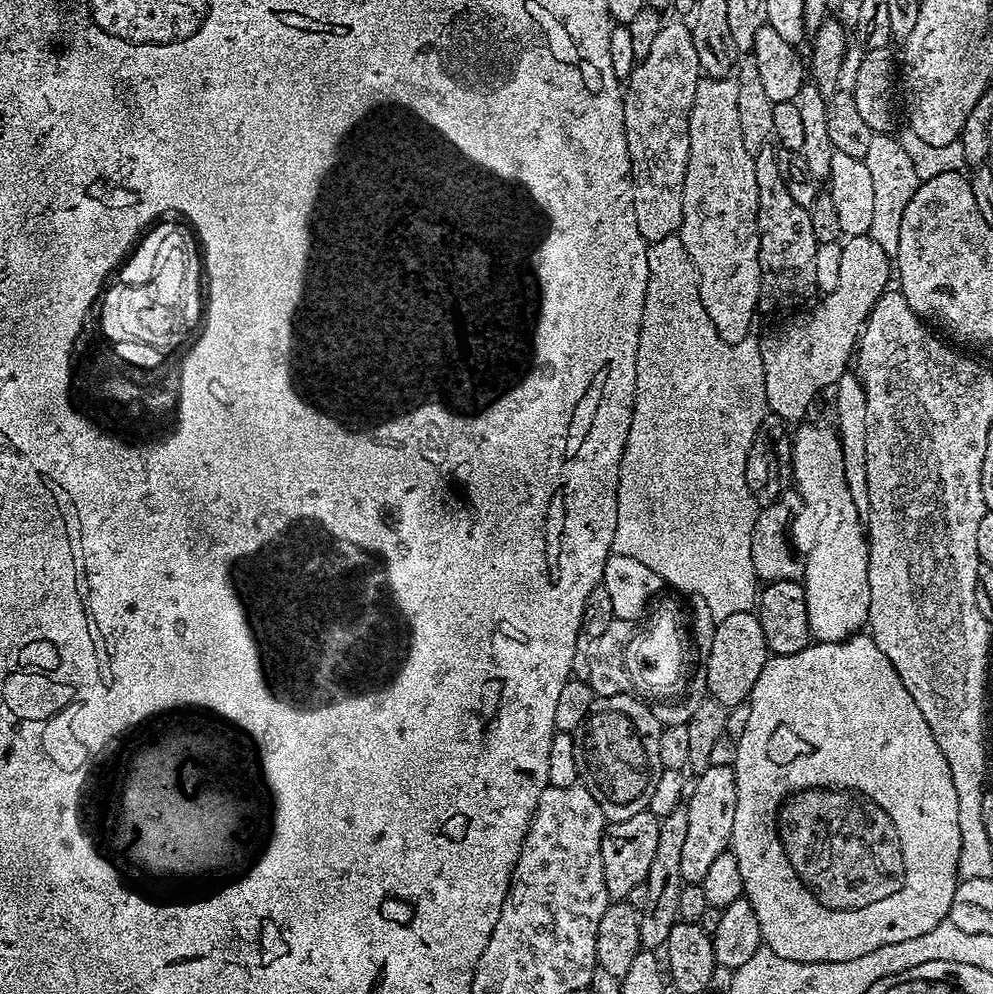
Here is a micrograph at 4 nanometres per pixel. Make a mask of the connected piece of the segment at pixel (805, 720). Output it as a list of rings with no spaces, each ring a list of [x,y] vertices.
[[[857,634],[857,635],[854,635],[854,636],[849,636],[849,637],[848,637],[848,639],[846,639],[846,640],[839,640],[839,641],[838,641],[838,642],[826,642],[826,643],[825,643],[825,644],[821,644],[821,643],[819,643],[819,642],[814,642],[814,643],[811,643],[811,644],[810,644],[810,645],[809,645],[809,647],[806,647],[806,648],[803,648],[803,650],[801,650],[801,652],[799,652],[799,653],[798,653],[798,654],[794,654],[794,655],[793,655],[793,656],[773,656],[773,655],[769,655],[769,657],[768,657],[768,661],[767,661],[767,662],[766,662],[766,666],[762,666],[762,674],[758,674],[758,682],[754,682],[754,690],[753,690],[753,691],[752,691],[752,693],[751,693],[751,694],[749,694],[749,695],[748,695],[748,699],[747,699],[747,701],[746,701],[746,703],[747,703],[747,704],[748,704],[748,705],[749,705],[749,706],[750,706],[750,719],[749,719],[749,720],[748,720],[748,721],[747,721],[747,722],[746,722],[746,730],[742,730],[742,734],[741,734],[741,735],[740,735],[740,737],[739,737],[739,738],[738,738],[738,739],[737,739],[737,740],[736,740],[736,762],[735,762],[735,765],[734,765],[734,767],[735,767],[735,770],[736,770],[736,785],[737,785],[737,786],[738,786],[738,806],[737,806],[737,808],[736,808],[736,809],[735,809],[735,810],[734,810],[734,830],[733,830],[733,831],[732,831],[732,843],[731,843],[731,845],[730,845],[730,851],[732,851],[732,853],[733,853],[733,854],[734,854],[734,858],[738,858],[738,870],[739,870],[739,872],[741,872],[741,874],[742,874],[742,882],[743,882],[743,883],[744,883],[744,896],[745,896],[745,897],[746,897],[746,899],[747,899],[747,900],[748,900],[748,901],[749,901],[749,902],[750,902],[750,906],[754,906],[754,914],[758,914],[758,926],[759,926],[759,927],[760,927],[760,929],[761,929],[761,930],[762,930],[762,944],[763,944],[763,947],[765,947],[765,948],[768,948],[768,949],[769,949],[769,950],[771,950],[771,951],[772,951],[772,952],[773,952],[773,953],[774,953],[774,954],[778,954],[778,958],[790,958],[790,962],[850,962],[850,958],[862,958],[862,954],[870,954],[870,950],[878,950],[878,946],[886,946],[886,945],[887,945],[887,944],[893,944],[893,943],[894,943],[894,942],[906,942],[906,941],[907,941],[907,940],[908,940],[908,939],[909,939],[909,938],[918,938],[918,934],[926,934],[926,933],[928,933],[928,932],[929,932],[929,930],[934,930],[934,926],[938,926],[938,925],[939,925],[939,924],[941,924],[941,922],[942,922],[942,921],[944,921],[944,920],[946,920],[946,919],[948,919],[948,911],[949,911],[949,910],[950,910],[950,902],[954,902],[954,890],[955,890],[955,889],[956,889],[956,885],[957,885],[957,883],[958,883],[958,877],[959,877],[959,874],[960,874],[960,871],[959,871],[959,870],[958,870],[958,850],[959,850],[959,849],[960,849],[960,835],[959,835],[959,834],[958,834],[958,794],[957,794],[957,793],[956,793],[956,792],[955,792],[955,790],[954,790],[954,778],[953,778],[953,777],[952,777],[952,775],[951,775],[951,774],[950,774],[950,766],[946,766],[946,758],[942,758],[942,750],[938,750],[938,742],[934,742],[934,734],[930,734],[930,726],[926,726],[926,718],[922,718],[922,710],[918,710],[918,706],[917,706],[917,704],[915,704],[915,703],[914,703],[914,698],[910,698],[910,690],[906,690],[906,686],[902,686],[902,678],[898,678],[898,670],[894,670],[894,666],[893,666],[893,665],[892,665],[892,663],[891,663],[891,662],[890,662],[890,658],[886,658],[886,654],[882,654],[882,650],[878,650],[878,646],[877,646],[877,645],[876,645],[876,644],[875,644],[875,643],[874,643],[874,642],[873,642],[873,640],[872,640],[872,638],[871,638],[871,635],[868,635],[868,634]]]

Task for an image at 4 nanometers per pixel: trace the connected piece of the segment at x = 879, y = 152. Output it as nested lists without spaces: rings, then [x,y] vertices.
[[[892,134],[873,135],[863,161],[866,170],[870,170],[870,179],[874,186],[874,215],[870,221],[867,236],[882,248],[890,258],[898,254],[898,238],[902,231],[902,214],[906,214],[906,205],[918,190],[922,176],[916,173],[916,164],[912,156],[895,140]]]

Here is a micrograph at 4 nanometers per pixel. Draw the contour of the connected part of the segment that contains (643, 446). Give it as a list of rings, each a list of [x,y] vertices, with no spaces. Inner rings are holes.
[[[679,235],[667,236],[661,240],[654,240],[648,246],[648,281],[646,282],[646,302],[642,310],[642,326],[638,334],[638,358],[636,359],[636,397],[634,398],[634,414],[632,415],[632,425],[630,426],[630,434],[626,438],[626,446],[622,454],[622,462],[620,463],[620,473],[618,474],[618,526],[614,530],[614,542],[612,543],[612,551],[615,555],[625,556],[626,558],[635,558],[637,562],[643,562],[649,570],[654,570],[654,574],[658,574],[658,578],[665,585],[668,584],[669,589],[675,590],[680,594],[691,594],[692,596],[701,596],[706,598],[706,606],[710,606],[710,614],[713,620],[725,620],[730,618],[730,614],[742,614],[743,612],[753,611],[754,605],[758,600],[758,577],[754,570],[754,558],[750,558],[750,534],[754,534],[754,522],[756,521],[756,513],[758,505],[756,499],[750,494],[750,490],[746,486],[746,454],[750,454],[750,446],[761,435],[760,427],[764,424],[764,416],[769,415],[768,403],[766,402],[766,386],[764,385],[764,363],[762,362],[762,354],[759,347],[753,346],[733,346],[728,344],[714,330],[714,326],[710,322],[710,318],[706,314],[706,310],[702,306],[702,298],[700,297],[700,279],[696,276],[696,267],[692,265],[692,260],[686,254],[686,250],[682,246]]]

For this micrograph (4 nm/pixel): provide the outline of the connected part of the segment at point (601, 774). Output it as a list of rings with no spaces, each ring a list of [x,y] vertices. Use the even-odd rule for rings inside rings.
[[[635,695],[593,699],[587,718],[574,733],[574,758],[578,762],[579,783],[594,794],[594,802],[602,806],[605,821],[648,811],[650,794],[654,794],[662,771],[658,758],[661,727],[660,720]]]

